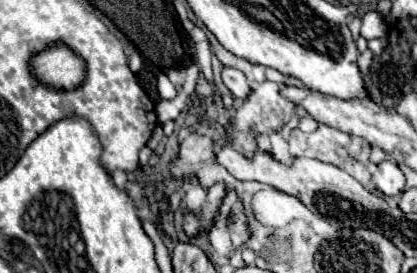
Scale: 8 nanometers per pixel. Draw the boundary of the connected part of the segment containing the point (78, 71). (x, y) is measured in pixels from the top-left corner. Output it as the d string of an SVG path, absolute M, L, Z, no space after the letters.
M53 46L33 58L33 74L47 86L71 90L83 82L85 62L65 46Z

